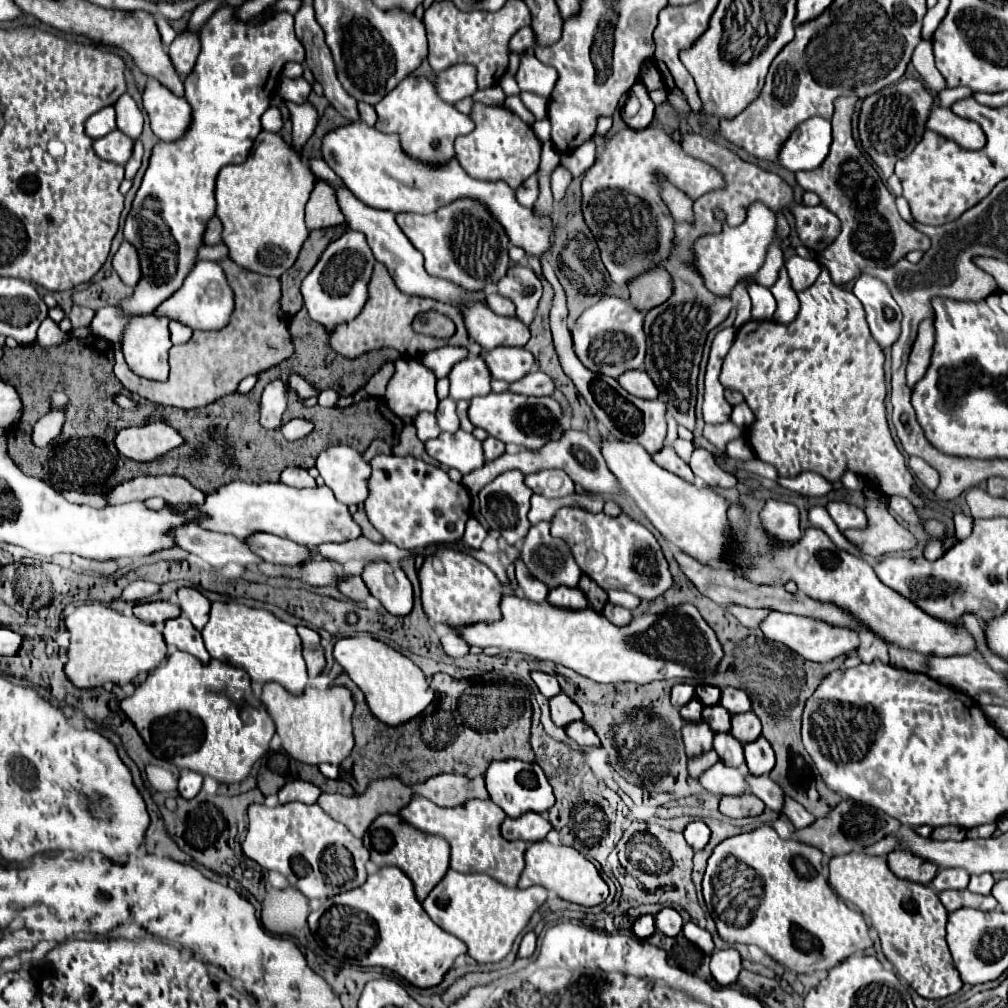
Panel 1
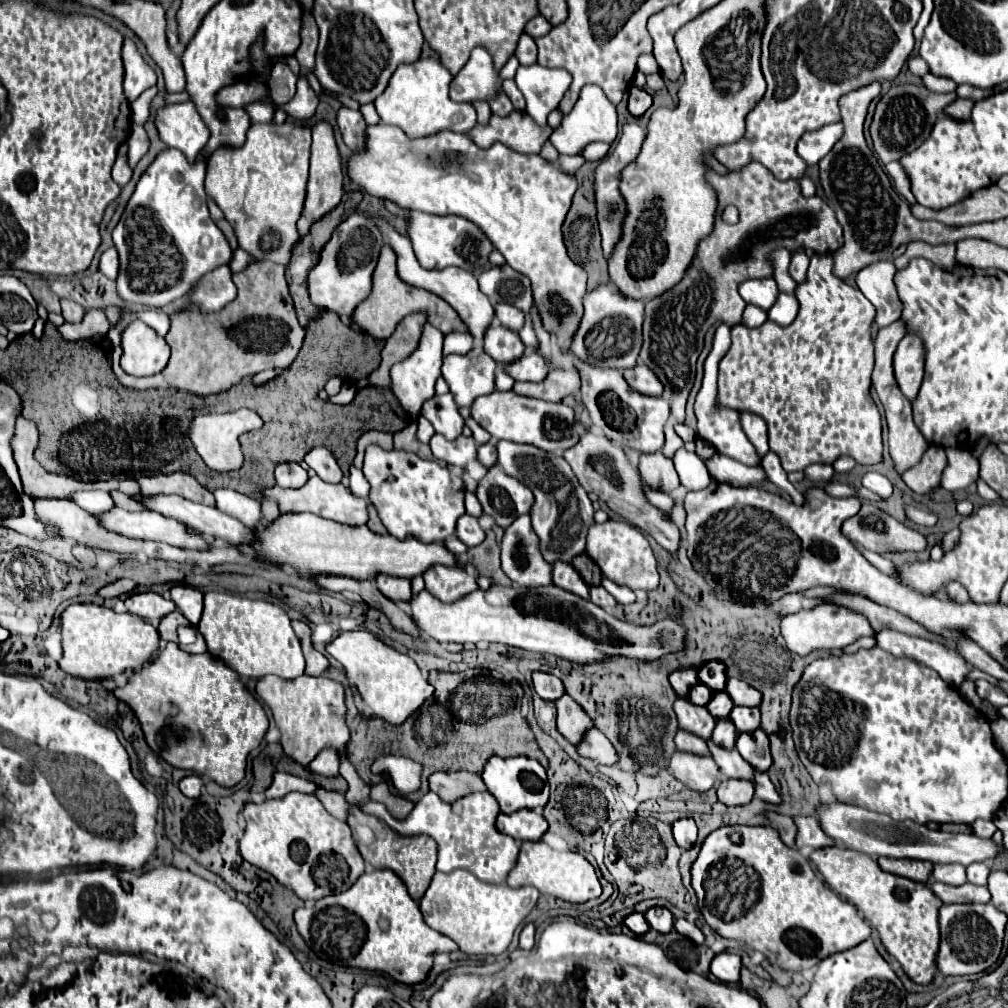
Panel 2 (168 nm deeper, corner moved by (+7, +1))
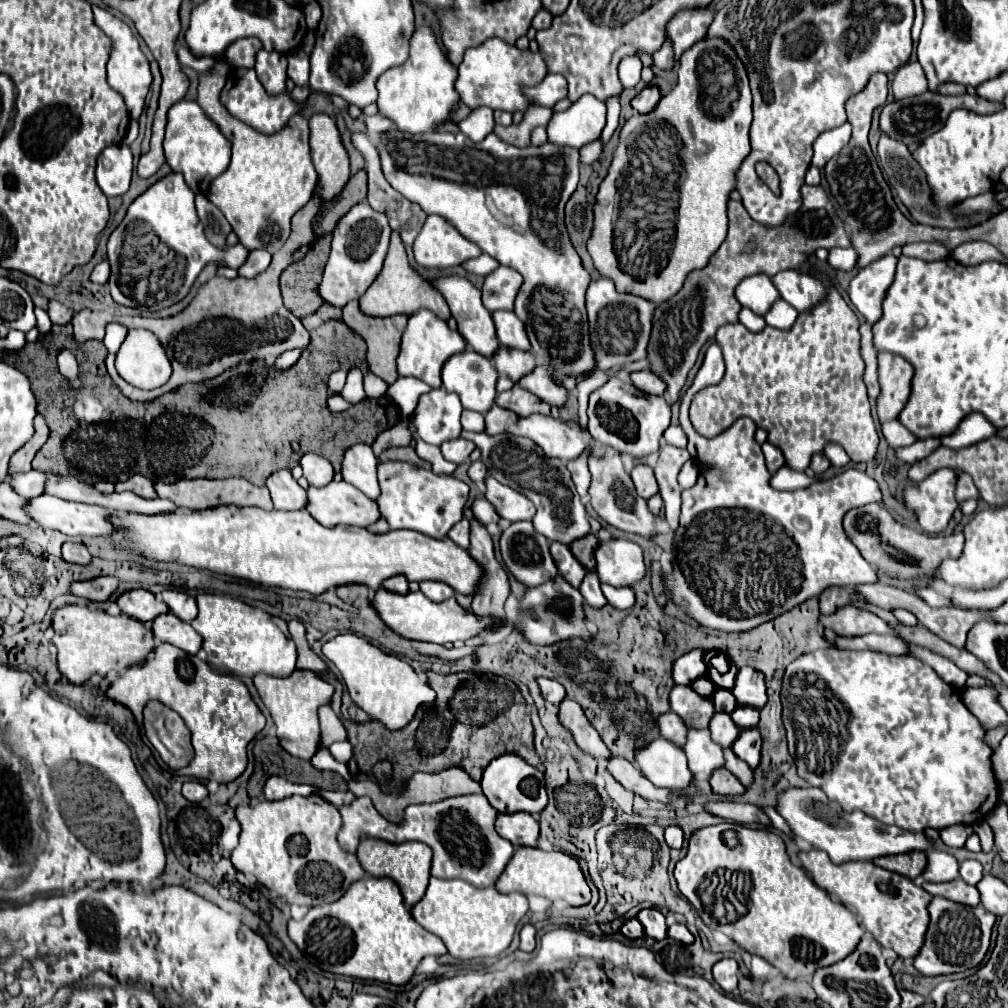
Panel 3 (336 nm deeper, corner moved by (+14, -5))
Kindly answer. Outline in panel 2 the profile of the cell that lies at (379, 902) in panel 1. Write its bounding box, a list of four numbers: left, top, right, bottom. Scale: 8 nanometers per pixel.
[293,870,459,984]

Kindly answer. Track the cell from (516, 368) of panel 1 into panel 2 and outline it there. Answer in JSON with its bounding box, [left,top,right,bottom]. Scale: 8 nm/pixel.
[505,352,549,382]

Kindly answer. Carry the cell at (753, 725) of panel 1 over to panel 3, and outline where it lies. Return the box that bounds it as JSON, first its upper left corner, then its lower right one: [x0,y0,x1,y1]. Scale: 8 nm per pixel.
[730,708,758,730]

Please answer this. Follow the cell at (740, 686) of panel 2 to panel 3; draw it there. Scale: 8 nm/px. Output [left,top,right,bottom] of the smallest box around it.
[732,666,768,710]

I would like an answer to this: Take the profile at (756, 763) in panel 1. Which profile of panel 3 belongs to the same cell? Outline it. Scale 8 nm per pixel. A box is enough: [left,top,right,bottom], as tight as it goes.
[732,728,762,770]

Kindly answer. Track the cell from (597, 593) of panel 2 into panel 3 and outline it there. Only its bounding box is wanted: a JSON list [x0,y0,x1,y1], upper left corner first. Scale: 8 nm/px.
[580,572,608,608]

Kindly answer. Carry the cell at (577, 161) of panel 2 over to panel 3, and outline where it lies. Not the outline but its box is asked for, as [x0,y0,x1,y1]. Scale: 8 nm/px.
[580,140,602,164]

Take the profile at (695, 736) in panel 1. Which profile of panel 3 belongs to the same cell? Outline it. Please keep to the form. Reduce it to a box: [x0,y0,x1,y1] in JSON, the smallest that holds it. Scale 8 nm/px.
[670,686,714,728]

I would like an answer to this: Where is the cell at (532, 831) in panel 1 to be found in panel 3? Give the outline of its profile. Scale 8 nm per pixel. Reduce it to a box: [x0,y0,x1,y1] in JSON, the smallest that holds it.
[496,812,538,846]

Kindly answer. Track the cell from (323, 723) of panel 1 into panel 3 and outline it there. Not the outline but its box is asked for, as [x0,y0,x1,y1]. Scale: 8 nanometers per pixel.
[254,670,334,760]

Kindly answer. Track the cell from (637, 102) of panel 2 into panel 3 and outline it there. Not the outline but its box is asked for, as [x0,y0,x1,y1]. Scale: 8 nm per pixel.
[632,86,660,114]

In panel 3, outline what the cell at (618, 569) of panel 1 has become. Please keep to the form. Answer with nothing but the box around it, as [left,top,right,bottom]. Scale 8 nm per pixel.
[594,538,646,588]

